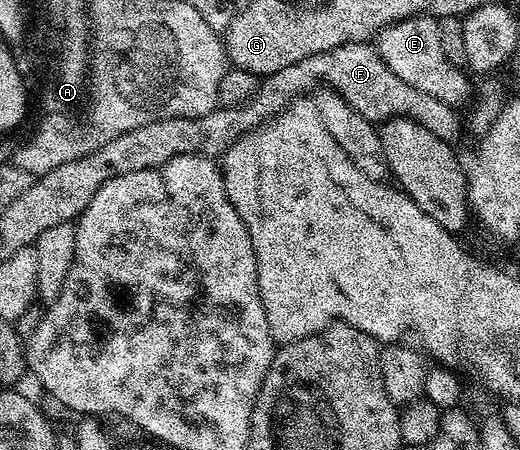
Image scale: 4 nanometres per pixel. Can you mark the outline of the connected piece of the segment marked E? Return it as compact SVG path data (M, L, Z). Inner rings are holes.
M411 16L399 20L379 33L374 46L379 50L382 62L386 62L386 66L390 66L390 70L394 70L394 74L398 74L398 78L406 82L406 86L415 86L418 90L438 98L438 102L461 106L467 100L469 103L474 84L468 81L469 73L463 67L452 65L443 56L436 23L431 16Z

